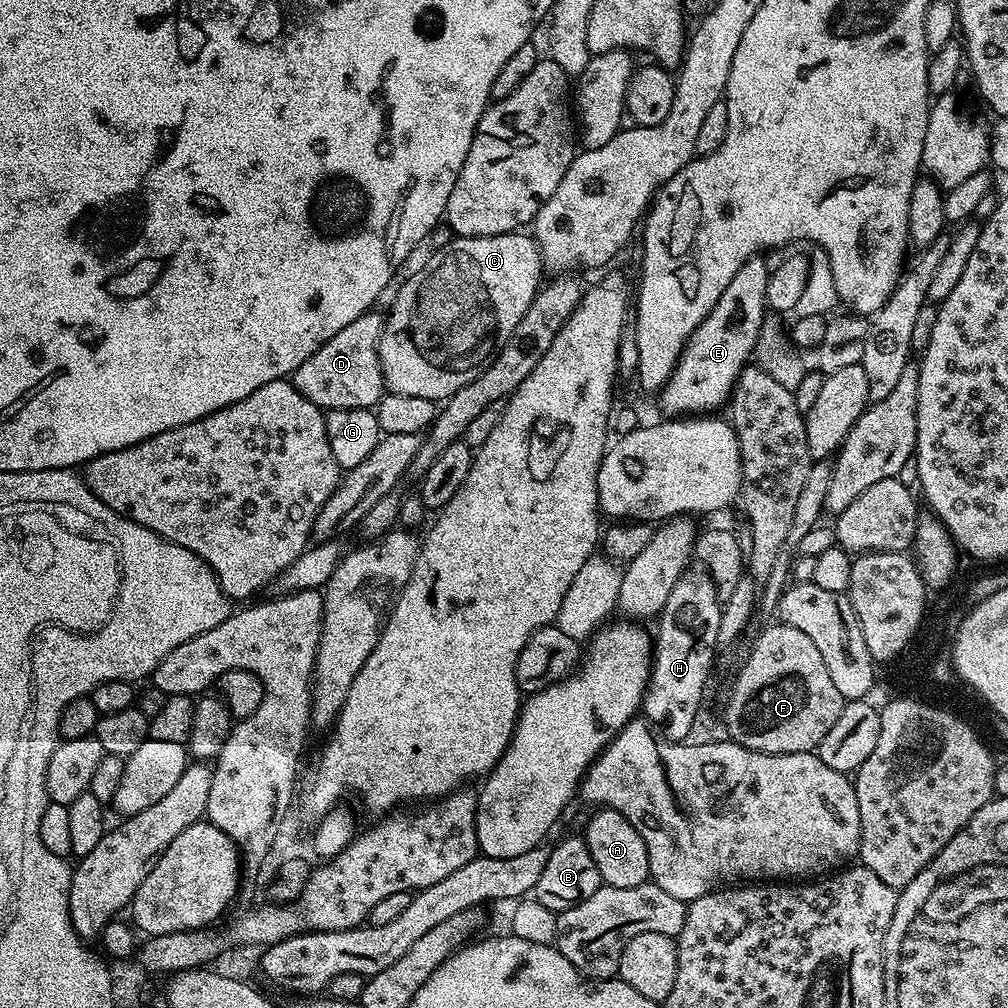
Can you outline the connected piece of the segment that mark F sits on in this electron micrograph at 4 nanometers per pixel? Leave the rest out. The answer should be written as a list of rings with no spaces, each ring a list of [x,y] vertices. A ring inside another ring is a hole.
[[[783,622],[775,623],[753,642],[736,676],[728,709],[724,712],[724,724],[729,732],[727,735],[734,744],[766,754],[811,752],[819,749],[830,726],[838,722],[838,714],[842,714],[846,701],[842,694],[838,694],[834,678],[830,678],[830,670],[826,670],[826,662],[822,662],[822,654],[818,654],[818,646],[814,646],[814,642],[810,642],[802,630]]]

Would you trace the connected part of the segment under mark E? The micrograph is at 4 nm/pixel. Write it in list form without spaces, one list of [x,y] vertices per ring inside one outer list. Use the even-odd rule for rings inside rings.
[[[758,255],[745,262],[738,274],[730,278],[730,286],[722,290],[722,298],[718,298],[710,314],[686,342],[680,361],[672,371],[672,377],[658,393],[660,408],[665,417],[684,418],[689,414],[712,414],[729,403],[738,374],[749,367],[750,357],[756,351],[758,334],[769,311],[766,282],[770,264],[764,259],[763,255]]]

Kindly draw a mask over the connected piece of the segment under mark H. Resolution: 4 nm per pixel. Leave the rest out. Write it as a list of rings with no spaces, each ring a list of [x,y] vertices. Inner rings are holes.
[[[692,566],[680,575],[674,590],[670,590],[670,598],[666,598],[666,606],[660,611],[658,617],[660,625],[654,628],[652,673],[648,679],[648,689],[644,692],[642,716],[669,740],[684,742],[691,737],[688,735],[696,724],[696,715],[699,714],[700,703],[704,700],[708,671],[712,668],[712,659],[718,655],[716,639],[721,607],[722,601],[716,594],[716,587],[708,571],[702,566]]]

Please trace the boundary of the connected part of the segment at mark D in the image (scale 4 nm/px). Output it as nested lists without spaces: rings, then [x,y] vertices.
[[[376,310],[364,312],[350,326],[338,330],[334,338],[330,338],[298,370],[292,373],[290,382],[302,394],[302,398],[310,398],[314,406],[321,410],[358,410],[359,408],[375,409],[381,398],[386,395],[384,375],[380,365],[378,346],[380,335],[384,329],[385,317]]]

